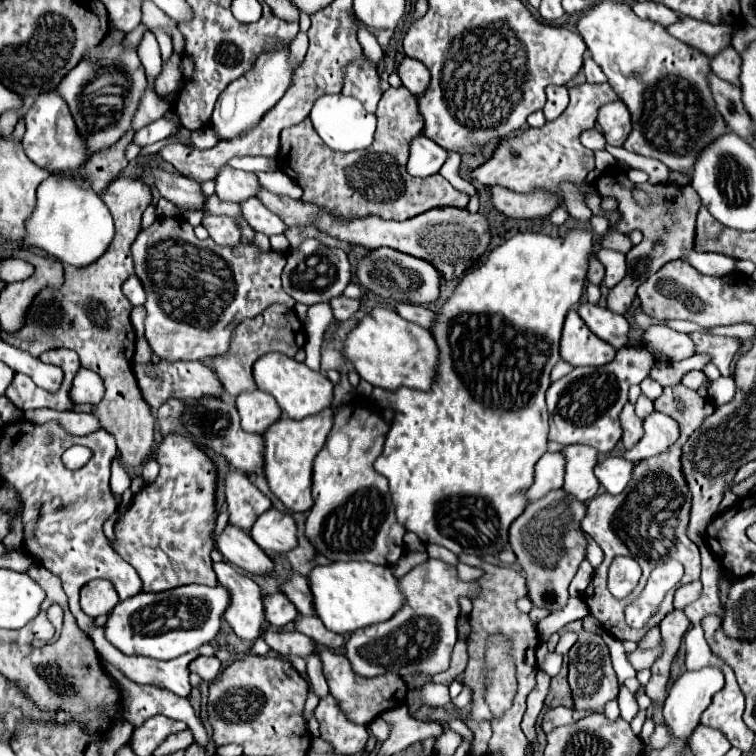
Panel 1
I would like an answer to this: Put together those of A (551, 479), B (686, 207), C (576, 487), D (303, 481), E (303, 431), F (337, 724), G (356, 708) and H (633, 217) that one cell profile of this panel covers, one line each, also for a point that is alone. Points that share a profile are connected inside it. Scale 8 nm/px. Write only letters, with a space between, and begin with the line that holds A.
A
B H
C
D E
F
G

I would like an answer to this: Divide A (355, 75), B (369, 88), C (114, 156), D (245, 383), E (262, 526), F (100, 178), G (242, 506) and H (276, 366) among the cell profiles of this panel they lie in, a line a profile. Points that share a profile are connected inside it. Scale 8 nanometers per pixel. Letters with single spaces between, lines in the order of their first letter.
A B
C F
D
E
G
H

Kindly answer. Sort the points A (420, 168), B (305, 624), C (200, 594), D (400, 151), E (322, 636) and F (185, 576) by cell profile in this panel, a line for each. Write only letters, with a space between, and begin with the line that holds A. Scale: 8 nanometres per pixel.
A
B E
C
D
F

